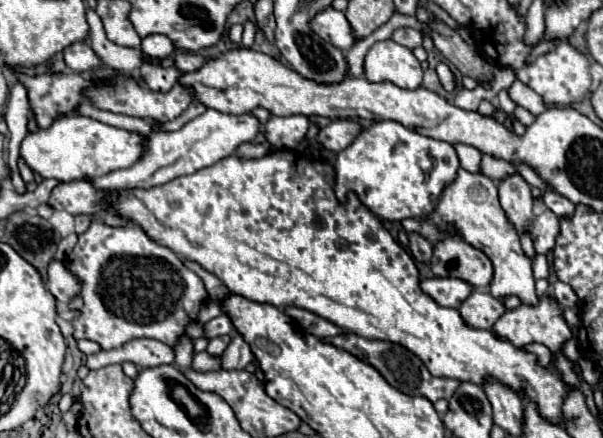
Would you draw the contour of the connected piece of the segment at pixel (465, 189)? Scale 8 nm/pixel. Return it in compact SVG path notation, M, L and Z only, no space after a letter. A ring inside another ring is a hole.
M458 169L458 175L454 183L448 183L440 195L438 207L430 215L424 215L420 219L404 219L402 227L406 233L414 231L428 239L430 243L444 241L446 237L460 235L466 243L470 243L474 249L486 253L494 265L494 279L490 283L490 293L494 297L506 297L516 295L522 303L536 303L536 291L534 291L534 277L532 277L532 261L524 255L520 247L520 237L514 231L514 227L508 223L500 201L498 201L498 187L492 179L484 177L482 173L470 175L466 169Z

